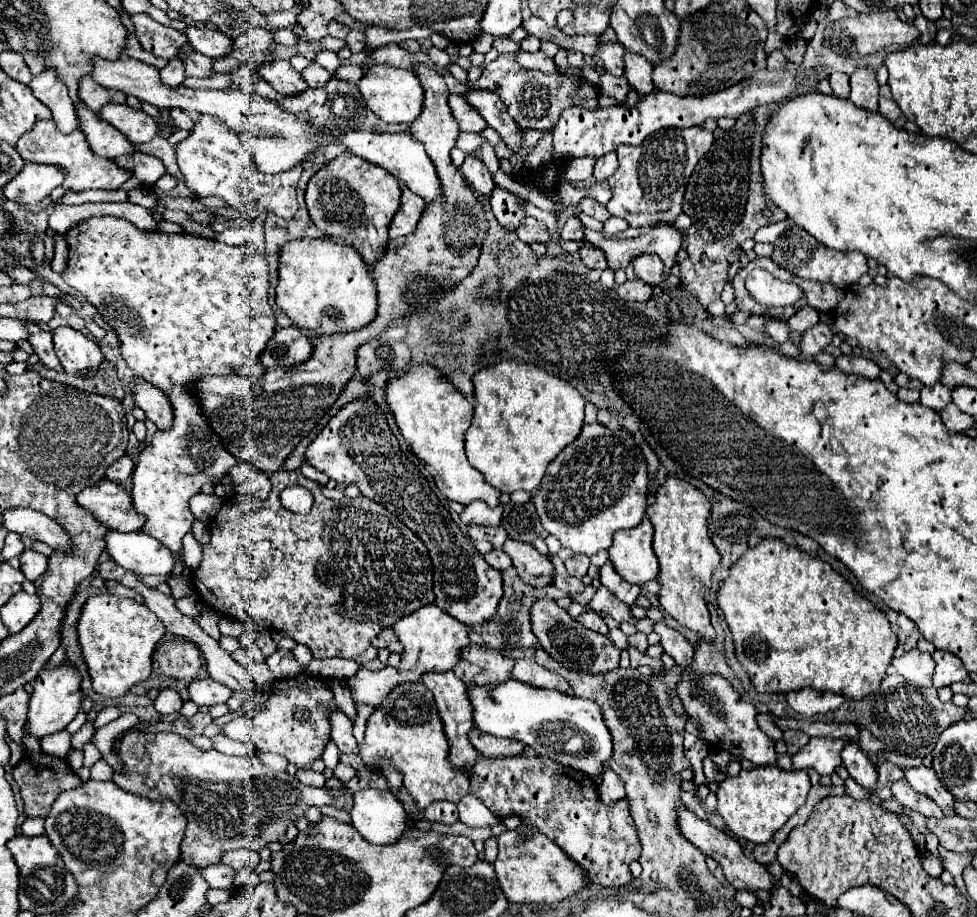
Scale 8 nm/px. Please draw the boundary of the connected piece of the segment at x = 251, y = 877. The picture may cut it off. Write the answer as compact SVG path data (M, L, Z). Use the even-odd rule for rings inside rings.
M241 869L241 871L237 871L237 879L235 881L241 887L253 887L253 885L259 883L259 875L255 871L251 871L251 869Z

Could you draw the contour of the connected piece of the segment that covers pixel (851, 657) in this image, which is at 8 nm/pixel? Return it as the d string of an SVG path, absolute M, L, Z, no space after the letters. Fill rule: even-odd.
M763 539L759 545L747 549L737 563L729 569L729 577L723 581L723 585L717 589L717 603L725 615L725 621L733 633L733 643L735 643L735 655L739 659L739 663L745 667L745 671L751 675L753 685L757 687L759 693L789 693L789 691L799 691L803 687L811 687L817 691L833 691L839 693L843 697L849 699L863 699L869 693L875 693L885 677L885 669L889 667L891 659L893 659L893 651L897 647L897 635L887 619L887 615L877 609L867 597L859 595L849 581L845 581L839 573L835 573L831 569L831 565L827 565L825 561L811 557L807 553L803 553L797 547L789 547L785 545L781 539Z

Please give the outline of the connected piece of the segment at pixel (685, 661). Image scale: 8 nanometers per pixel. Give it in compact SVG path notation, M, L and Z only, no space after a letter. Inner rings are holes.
M663 621L655 623L653 625L653 631L661 637L659 643L665 649L665 653L671 655L681 669L689 669L689 665L693 661L693 651L695 651L693 645L679 631L667 627Z

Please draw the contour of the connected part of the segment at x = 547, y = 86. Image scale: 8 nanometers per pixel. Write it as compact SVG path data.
M513 53L499 55L495 61L485 65L481 77L475 83L461 83L447 71L445 71L445 81L447 81L449 91L453 95L465 95L467 91L475 91L475 89L497 93L501 97L501 101L505 103L509 115L515 117L517 123L523 129L549 131L559 121L559 115L571 105L581 105L581 107L587 107L587 109L599 107L597 87L587 83L583 77L573 77L573 75L569 77L569 75L563 75L563 73L545 75L545 73L539 73L539 71L527 71L525 67L519 67L517 55L513 55Z

